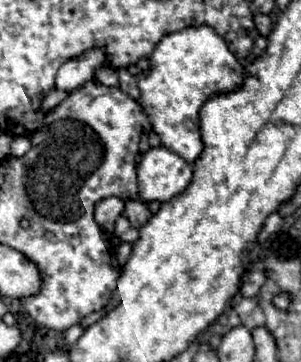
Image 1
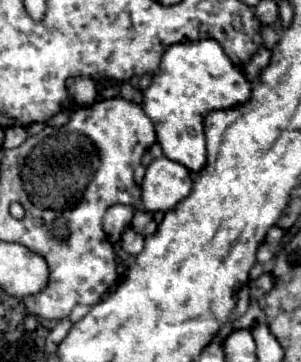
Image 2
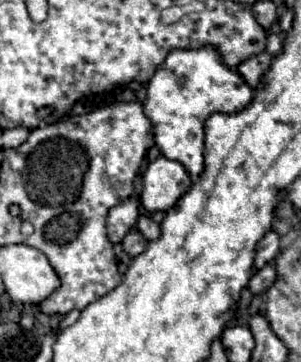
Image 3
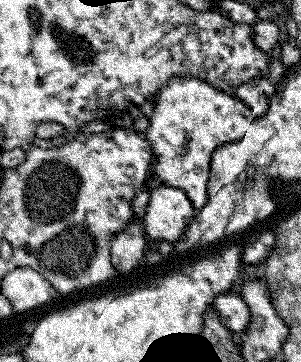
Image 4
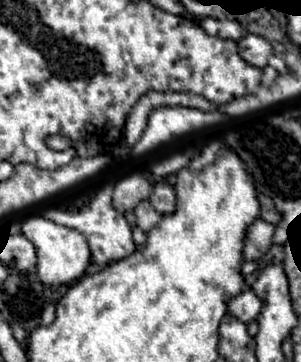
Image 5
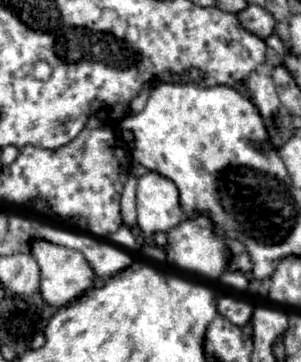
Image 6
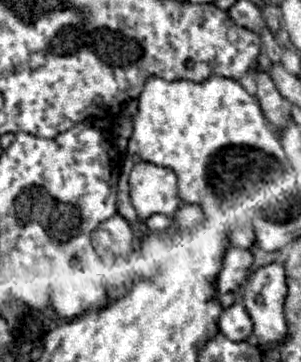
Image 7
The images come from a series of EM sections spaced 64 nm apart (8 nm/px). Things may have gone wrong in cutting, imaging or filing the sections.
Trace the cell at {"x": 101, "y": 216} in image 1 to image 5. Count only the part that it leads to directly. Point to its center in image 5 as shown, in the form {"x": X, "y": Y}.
{"x": 136, "y": 188}

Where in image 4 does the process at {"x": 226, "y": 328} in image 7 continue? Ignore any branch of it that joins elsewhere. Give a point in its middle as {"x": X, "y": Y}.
{"x": 233, "y": 310}

